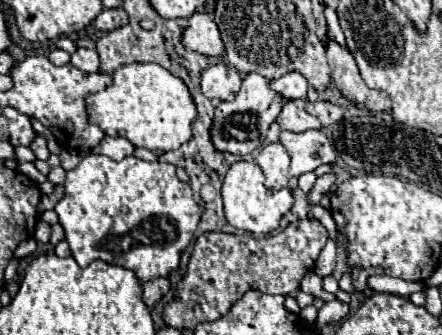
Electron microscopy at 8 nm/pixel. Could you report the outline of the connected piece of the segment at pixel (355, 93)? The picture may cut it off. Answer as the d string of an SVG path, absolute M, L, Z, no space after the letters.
M330 34L326 40L326 54L332 68L332 80L336 88L352 100L358 108L368 108L372 112L386 112L390 110L390 96L382 90L370 90L362 80L354 56L348 48L340 46Z

